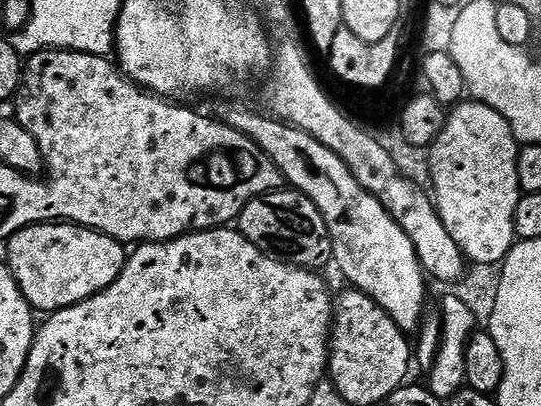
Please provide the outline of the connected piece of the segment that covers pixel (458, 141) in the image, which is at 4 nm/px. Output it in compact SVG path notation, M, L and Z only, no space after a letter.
M480 102L458 103L446 115L443 130L437 135L435 142L429 145L427 151L431 195L443 226L447 226L447 234L455 238L455 246L459 246L466 261L477 266L500 265L515 243L515 206L523 194L517 173L519 141L515 138L507 118L491 110L491 106Z

